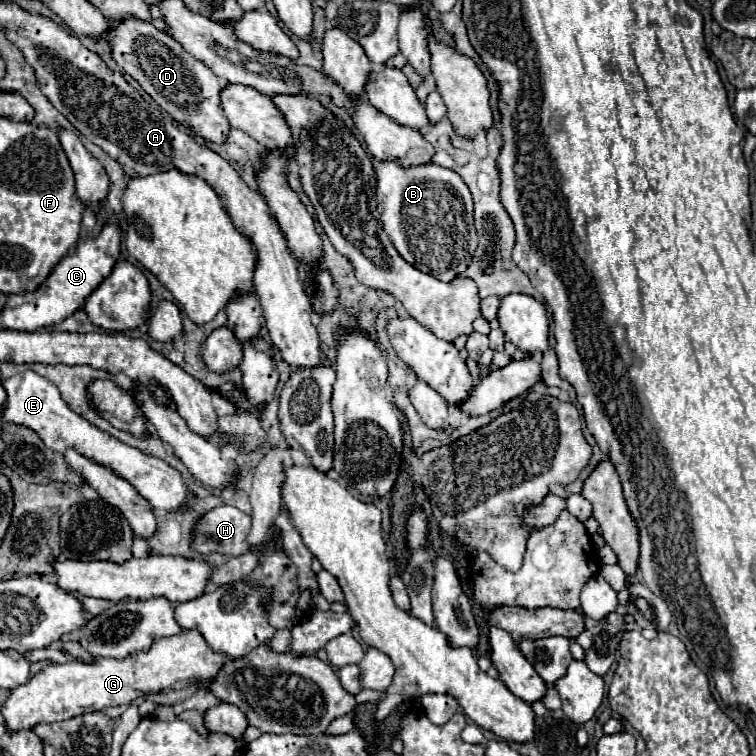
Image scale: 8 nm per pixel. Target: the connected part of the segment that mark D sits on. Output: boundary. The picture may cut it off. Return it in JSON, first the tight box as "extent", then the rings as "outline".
{"extent":[108,19,228,143],"outline":[[[124,19],[114,25],[108,35],[112,43],[114,61],[134,77],[140,87],[178,123],[186,123],[196,135],[204,137],[212,143],[224,143],[228,135],[228,119],[220,107],[220,91],[224,87],[224,79],[216,77],[202,61],[196,61],[178,41],[174,41],[168,33],[160,33],[148,21]]]}

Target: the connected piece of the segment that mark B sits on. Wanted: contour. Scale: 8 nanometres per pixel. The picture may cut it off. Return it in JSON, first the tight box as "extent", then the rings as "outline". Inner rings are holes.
{"extent":[374,161,478,281],"outline":[[[380,161],[374,165],[374,173],[380,217],[396,251],[410,265],[440,281],[458,277],[472,263],[478,245],[472,197],[462,177],[436,163],[402,167],[398,161]]]}

